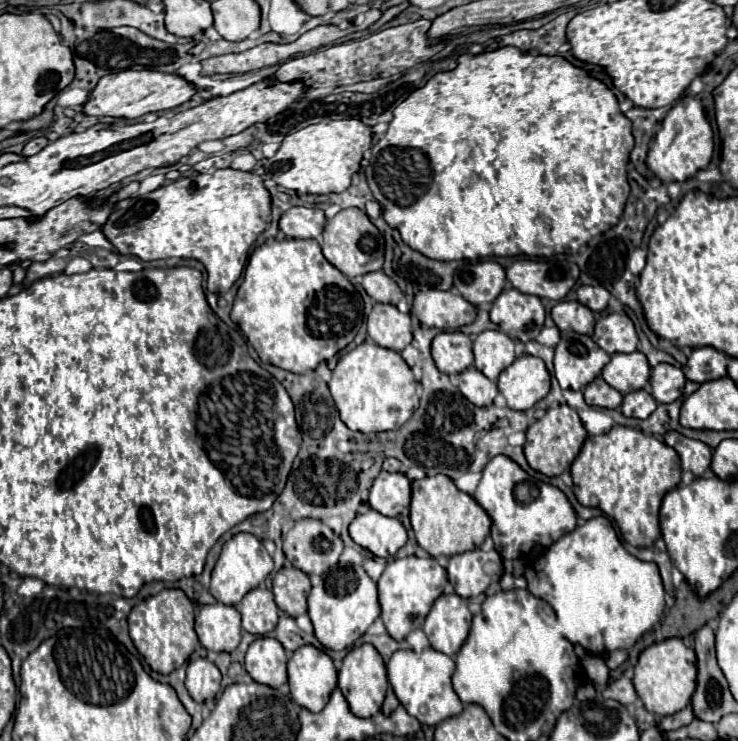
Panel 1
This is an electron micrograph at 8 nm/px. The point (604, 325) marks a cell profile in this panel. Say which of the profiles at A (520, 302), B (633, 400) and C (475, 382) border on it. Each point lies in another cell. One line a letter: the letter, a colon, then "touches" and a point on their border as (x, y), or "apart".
A: apart
B: apart
C: apart

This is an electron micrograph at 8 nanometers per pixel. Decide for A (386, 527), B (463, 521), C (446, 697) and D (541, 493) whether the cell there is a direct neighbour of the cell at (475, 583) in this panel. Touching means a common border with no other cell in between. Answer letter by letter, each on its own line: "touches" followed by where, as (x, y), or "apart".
A: apart
B: touches (465, 552)
C: apart
D: touches (497, 551)

